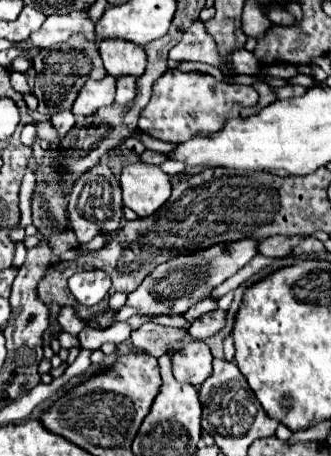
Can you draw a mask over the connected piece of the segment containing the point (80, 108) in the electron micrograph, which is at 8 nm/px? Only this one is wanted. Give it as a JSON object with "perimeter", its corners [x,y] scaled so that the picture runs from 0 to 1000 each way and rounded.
{"perimeter":[[[323,164],[305,178],[269,173],[227,217],[221,252],[233,252],[233,257],[281,252],[299,235],[341,226],[341,217],[347,217],[347,169]]]}

